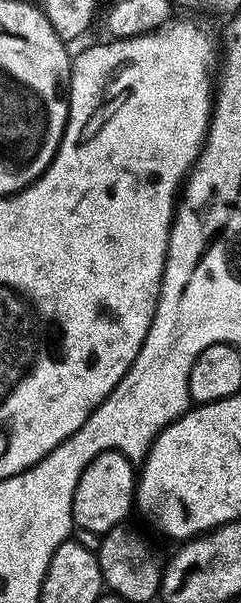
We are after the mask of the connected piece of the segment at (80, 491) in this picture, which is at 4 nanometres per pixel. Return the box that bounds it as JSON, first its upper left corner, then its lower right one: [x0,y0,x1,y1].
[72,450,136,536]

